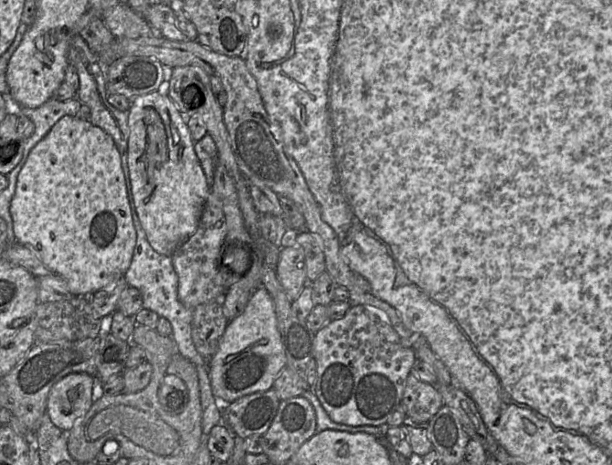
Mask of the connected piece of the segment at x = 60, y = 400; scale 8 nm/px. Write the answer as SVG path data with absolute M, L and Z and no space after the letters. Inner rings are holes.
M85 372L70 373L56 382L49 393L47 414L63 432L69 432L92 406L98 382Z

